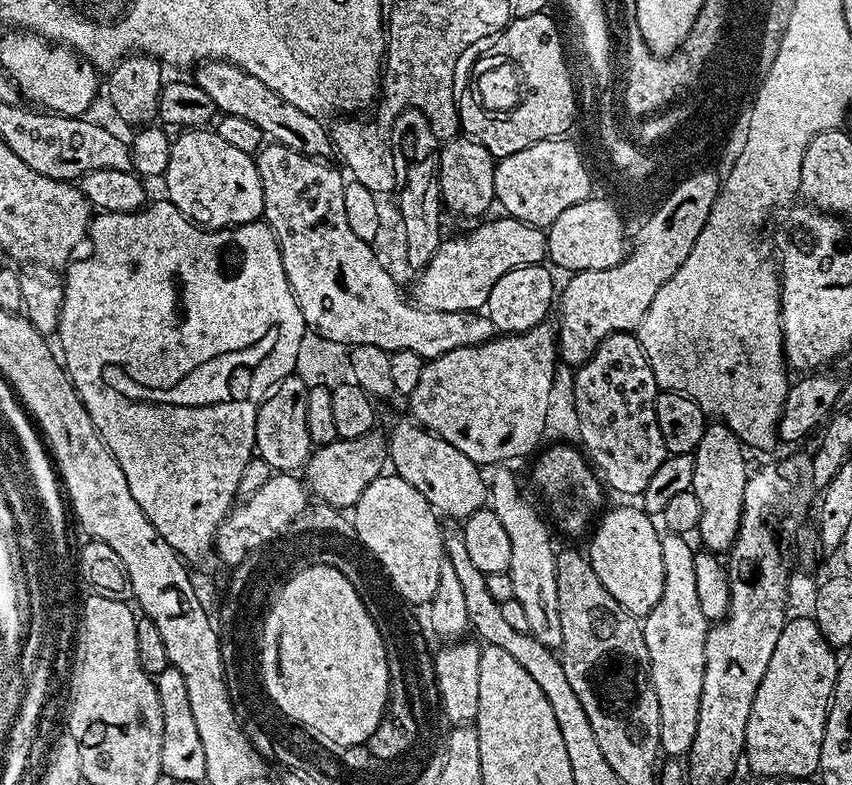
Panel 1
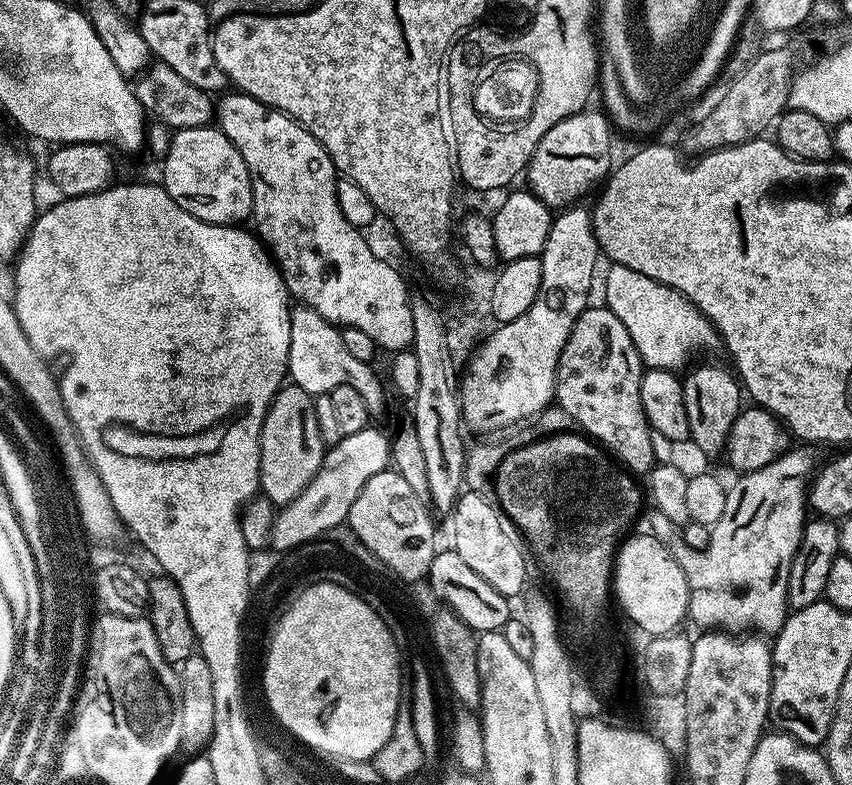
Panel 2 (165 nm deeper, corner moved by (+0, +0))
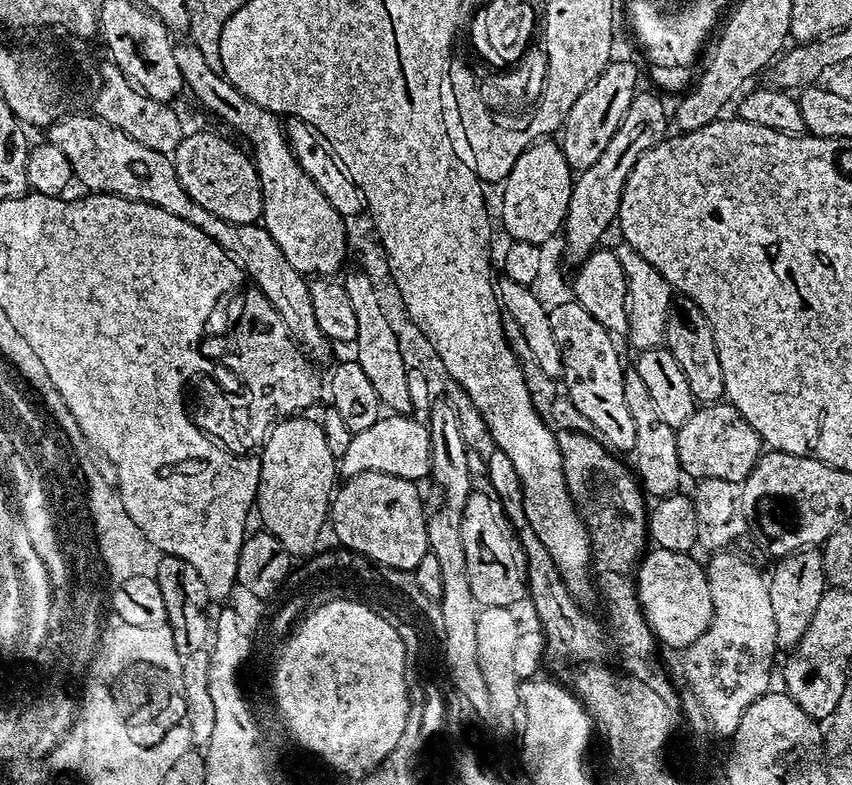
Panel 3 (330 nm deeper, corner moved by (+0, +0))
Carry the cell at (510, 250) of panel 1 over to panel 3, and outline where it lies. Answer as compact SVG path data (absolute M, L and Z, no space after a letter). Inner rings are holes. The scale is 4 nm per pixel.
M545 138L530 145L518 162L514 162L514 170L510 170L507 180L503 181L504 197L500 200L498 219L513 240L544 246L547 240L561 235L570 206L574 170L566 162L563 147L552 142Z

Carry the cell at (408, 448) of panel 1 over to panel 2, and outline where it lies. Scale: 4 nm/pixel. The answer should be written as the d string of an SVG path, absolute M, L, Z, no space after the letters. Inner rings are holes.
M292 308L288 355L288 376L291 383L306 390L313 398L326 396L338 386L354 386L354 390L358 390L358 394L362 394L362 400L366 402L369 417L376 418L383 414L388 396L374 369L372 364L358 362L358 358L351 356L350 350L346 350L346 342L342 342L342 331L337 325L322 318L313 308Z

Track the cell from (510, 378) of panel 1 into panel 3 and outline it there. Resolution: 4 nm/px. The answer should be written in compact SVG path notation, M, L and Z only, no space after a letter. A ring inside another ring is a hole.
M637 91L627 108L627 114L623 116L618 130L615 131L614 137L610 138L610 143L601 157L594 162L594 165L583 169L573 181L570 206L567 207L567 218L564 220L562 229L564 252L568 255L572 266L579 266L591 252L601 247L600 239L611 224L613 227L617 221L622 190L625 188L626 178L629 177L634 163L646 150L658 144L667 135L664 104L657 93L650 92Z

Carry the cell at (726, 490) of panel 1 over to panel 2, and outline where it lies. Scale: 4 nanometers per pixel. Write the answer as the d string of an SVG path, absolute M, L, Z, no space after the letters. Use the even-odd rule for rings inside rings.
M704 364L683 377L686 418L690 418L690 440L708 456L716 456L728 447L730 432L742 410L742 385L731 371L716 364Z

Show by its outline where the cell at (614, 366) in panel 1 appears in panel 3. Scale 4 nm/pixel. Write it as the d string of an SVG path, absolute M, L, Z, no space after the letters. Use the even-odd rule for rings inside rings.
M575 299L563 303L560 306L554 306L548 309L548 317L550 318L550 330L554 330L554 338L558 342L560 347L560 353L562 354L562 366L564 367L564 375L562 377L563 387L566 389L566 395L572 404L578 409L579 413L583 415L593 426L594 433L609 449L615 450L617 453L625 452L625 454L631 453L634 446L634 418L630 415L630 410L626 406L626 390L624 389L624 373L626 371L626 365L620 361L620 352L616 349L613 333L606 330L606 326L602 326L602 322L598 322L598 318L594 318L594 314L589 314L586 310L582 310L582 306L576 303Z

